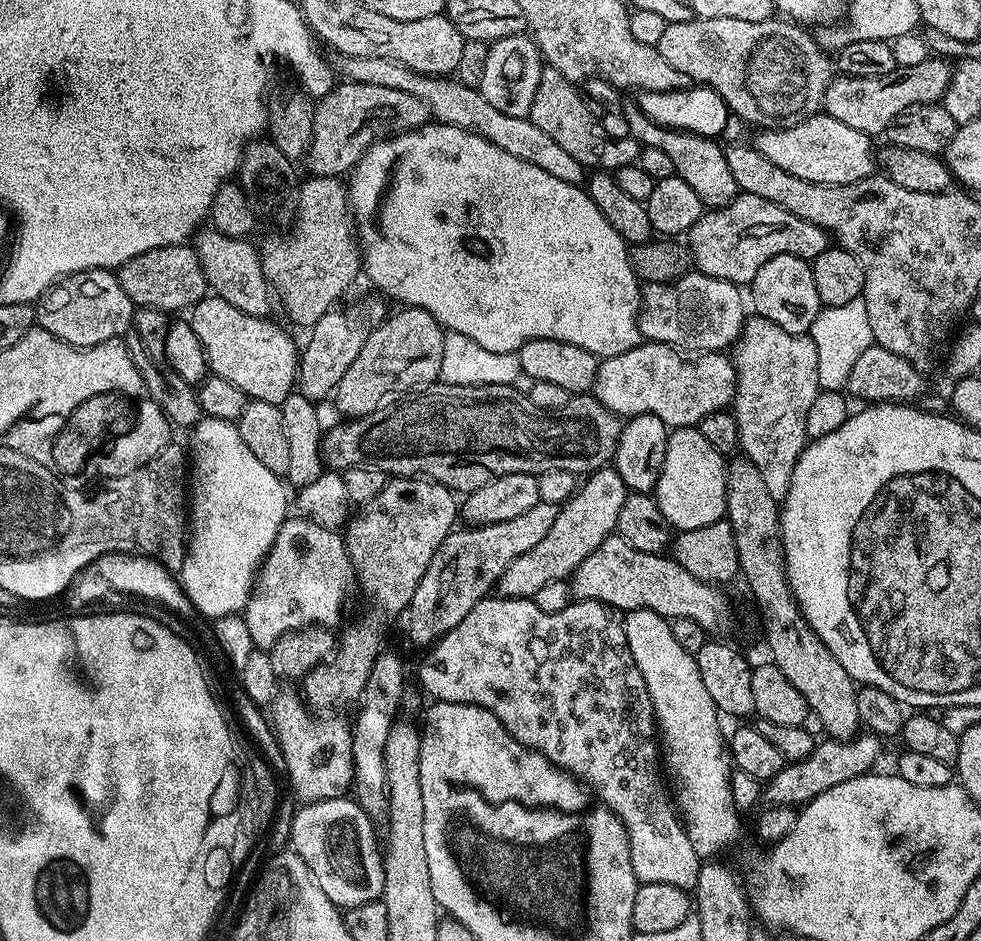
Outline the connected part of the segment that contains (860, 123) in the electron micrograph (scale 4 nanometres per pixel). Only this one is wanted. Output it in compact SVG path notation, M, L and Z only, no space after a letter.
M929 58L916 66L897 67L896 71L878 78L854 78L840 74L828 84L823 111L838 118L838 122L846 122L846 126L854 126L854 130L876 138L879 132L880 135L887 133L903 112L909 112L918 104L943 101L944 92L952 81L952 69L953 65L947 59Z

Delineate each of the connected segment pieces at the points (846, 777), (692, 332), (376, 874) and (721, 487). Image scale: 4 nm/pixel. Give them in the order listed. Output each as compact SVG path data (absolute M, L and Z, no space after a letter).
M860 734L850 740L836 740L824 738L817 743L816 749L805 760L785 763L784 769L779 772L773 780L767 781L764 796L769 805L772 806L803 806L809 804L815 796L838 786L842 782L850 782L850 778L869 775L876 764L876 759L880 756L881 737L875 734Z
M696 270L689 271L687 276L679 276L674 282L669 284L648 284L642 292L642 303L640 306L640 328L642 336L650 342L657 344L671 344L672 347L681 350L691 350L696 354L703 354L706 352L720 352L725 350L724 348L731 349L735 345L736 341L740 339L741 332L744 331L744 325L746 323L746 315L744 316L744 304L746 308L746 300L740 297L741 289L737 285L731 284L729 280L723 280L719 274L712 274L707 276L704 272L696 272Z
M335 796L333 800L314 800L303 805L304 809L295 813L291 831L298 851L308 860L309 866L320 874L322 888L337 906L344 910L357 910L372 900L379 900L384 894L385 853L380 853L380 844L376 841L376 828L364 808L344 796Z
M699 427L674 428L668 433L666 462L654 489L656 504L673 529L685 532L725 519L728 511L728 470L725 457L700 433Z

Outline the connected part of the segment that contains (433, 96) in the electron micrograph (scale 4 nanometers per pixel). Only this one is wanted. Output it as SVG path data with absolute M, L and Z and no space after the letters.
M362 56L359 58L348 58L344 60L344 72L349 81L357 80L363 84L373 84L374 86L393 87L397 90L406 90L410 94L417 95L431 108L431 115L441 124L453 124L459 128L465 128L471 132L478 132L486 139L502 146L510 154L530 162L533 168L541 168L554 178L562 178L562 182L570 182L574 186L579 185L580 175L585 175L585 165L574 158L574 154L564 150L562 146L546 134L546 130L538 130L534 122L529 117L510 117L502 114L494 108L483 97L479 87L468 84L459 84L447 75L425 75L399 64L397 60L390 58L380 58L378 56Z

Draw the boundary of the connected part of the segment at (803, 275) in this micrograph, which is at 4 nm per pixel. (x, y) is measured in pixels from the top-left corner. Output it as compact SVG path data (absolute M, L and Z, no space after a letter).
M778 254L774 258L770 258L770 262L766 262L766 266L762 266L762 270L758 270L758 274L754 274L750 285L752 291L752 300L750 296L750 304L754 309L755 315L764 316L770 322L774 322L778 326L782 326L784 330L795 336L802 336L812 331L812 323L815 316L822 309L820 299L818 298L818 286L814 286L814 274L809 261L802 259L801 256L794 254Z

